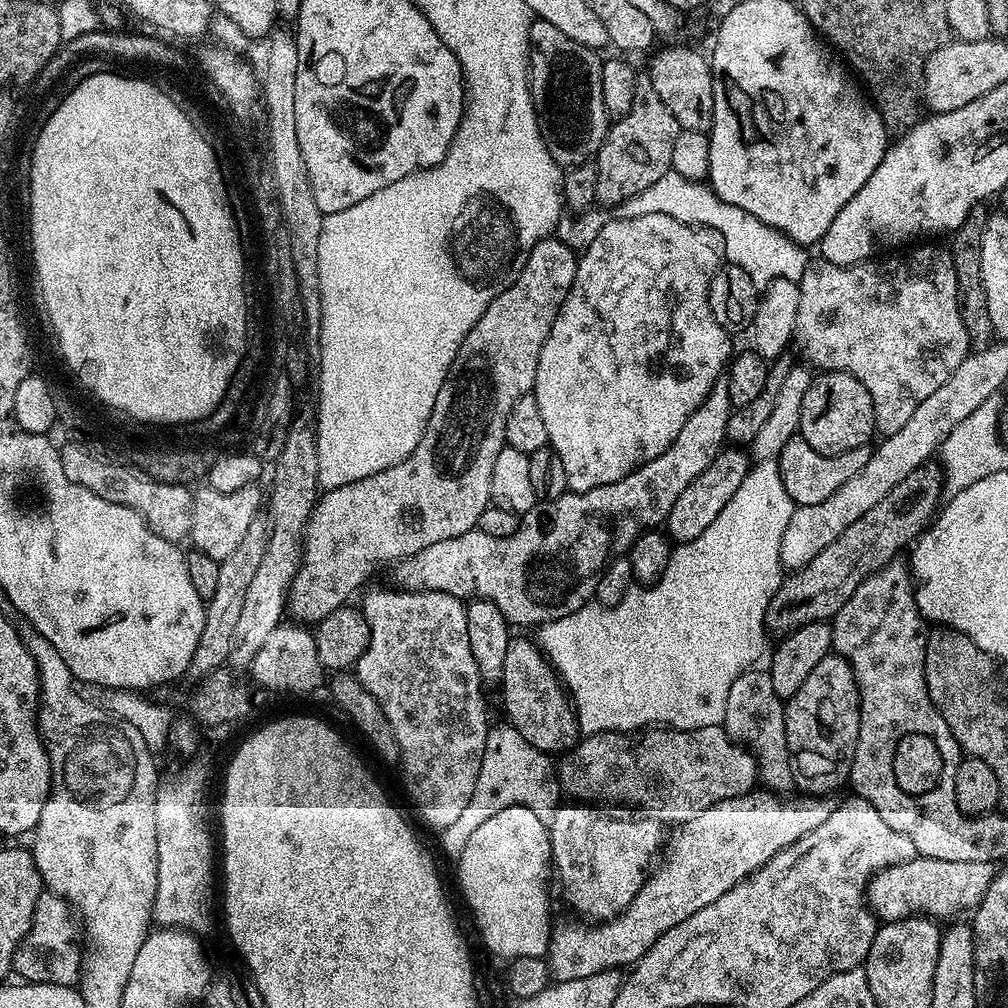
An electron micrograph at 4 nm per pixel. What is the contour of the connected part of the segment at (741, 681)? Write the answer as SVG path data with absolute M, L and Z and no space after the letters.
M749 670L744 672L730 686L730 695L726 697L726 714L723 730L731 740L745 749L754 750L758 757L758 772L765 789L776 794L784 794L793 787L792 767L788 761L786 746L786 722L784 721L785 701L774 694L774 682L767 671Z

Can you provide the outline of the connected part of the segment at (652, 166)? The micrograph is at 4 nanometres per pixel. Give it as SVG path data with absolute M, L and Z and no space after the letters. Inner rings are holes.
M644 74L637 75L636 93L630 110L609 127L594 157L598 174L597 201L601 205L625 204L630 198L642 194L646 186L654 186L662 174L672 171L670 154L674 151L674 138L678 138L680 130L674 114L658 106L651 79Z

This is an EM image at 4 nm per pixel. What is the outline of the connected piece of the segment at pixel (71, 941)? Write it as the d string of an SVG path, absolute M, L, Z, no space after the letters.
M45 890L38 898L38 906L34 908L30 930L12 957L15 975L20 975L17 977L29 984L56 984L66 988L79 985L82 977L82 952L80 956L76 924L78 928L77 917L68 901Z

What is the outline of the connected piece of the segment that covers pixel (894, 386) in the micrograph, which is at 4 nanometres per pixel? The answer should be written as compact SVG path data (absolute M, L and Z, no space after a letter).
M928 244L905 256L880 259L884 258L848 266L831 264L823 258L813 259L798 281L800 297L794 340L797 345L800 343L809 365L817 364L820 370L829 372L849 372L866 386L866 394L870 394L870 402L874 402L876 432L886 437L898 434L898 430L910 422L910 414L958 370L970 351L970 341L956 297L952 253L947 247L935 248Z

